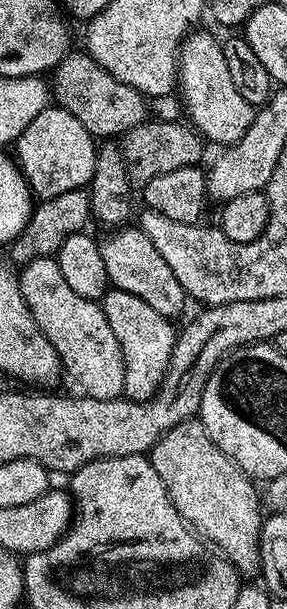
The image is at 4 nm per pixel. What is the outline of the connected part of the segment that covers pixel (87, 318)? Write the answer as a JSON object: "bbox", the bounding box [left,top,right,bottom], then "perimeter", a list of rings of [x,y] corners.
{"bbox":[19,258,126,400],"perimeter":[[[35,258],[19,271],[22,296],[38,324],[38,328],[54,344],[63,369],[81,386],[90,398],[110,400],[124,394],[126,368],[118,336],[106,320],[104,307],[99,301],[83,298],[66,284],[62,268],[50,258]]]}

